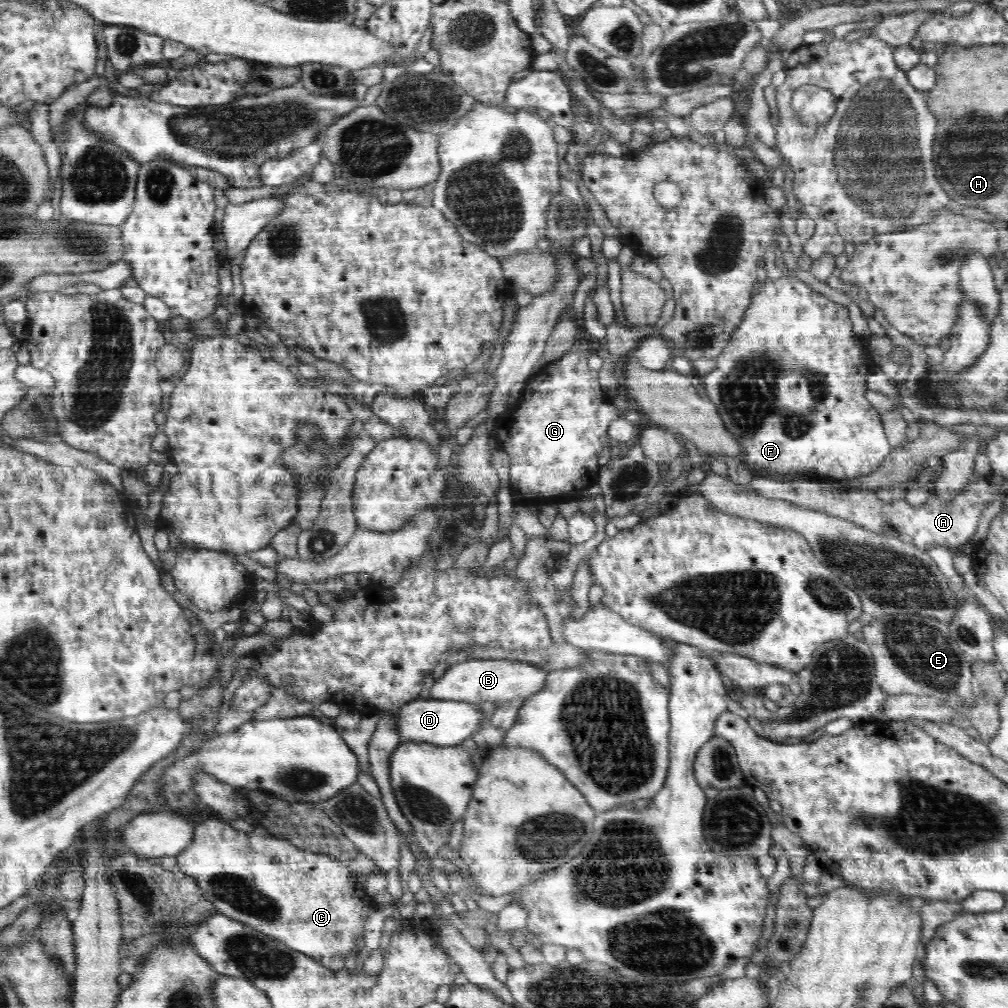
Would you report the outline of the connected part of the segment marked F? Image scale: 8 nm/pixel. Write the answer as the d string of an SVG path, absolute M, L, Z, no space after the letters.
M791 274L782 276L771 281L766 278L766 282L760 287L756 282L752 290L752 298L748 304L746 312L740 325L732 332L730 340L717 356L717 367L711 372L702 376L702 382L708 393L708 398L716 405L718 414L732 436L739 440L743 446L743 453L740 456L752 470L764 472L764 474L806 474L815 472L820 477L829 476L836 480L853 479L872 474L882 464L884 458L892 452L893 448L888 443L886 432L882 426L881 413L874 409L872 404L866 400L865 394L866 376L870 376L874 370L879 368L874 361L874 355L869 351L865 339L856 336L853 332L853 324L848 317L847 307L842 307L838 303L830 301L826 296L816 293L814 289L808 287Z

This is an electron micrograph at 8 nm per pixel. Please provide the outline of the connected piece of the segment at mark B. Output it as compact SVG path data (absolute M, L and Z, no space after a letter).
M471 659L456 665L440 662L433 672L434 685L428 695L422 692L420 699L454 700L460 702L493 702L502 706L504 702L523 700L534 696L544 688L548 671L541 670L531 663L517 662L508 659Z

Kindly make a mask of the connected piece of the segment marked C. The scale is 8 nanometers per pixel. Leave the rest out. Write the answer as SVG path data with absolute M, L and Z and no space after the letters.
M217 815L194 824L192 844L176 856L177 868L192 877L216 910L231 919L276 938L288 948L321 963L327 963L336 956L348 958L358 946L356 940L364 936L364 926L371 915L372 905L356 894L356 889L366 891L364 880L358 882L354 876L350 880L350 870L328 856L298 850L291 842L280 838L260 838L256 836L256 830L252 834L244 834L244 830L232 830L232 824L238 826L236 822L226 822Z

